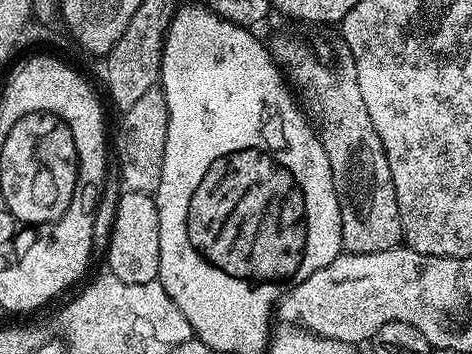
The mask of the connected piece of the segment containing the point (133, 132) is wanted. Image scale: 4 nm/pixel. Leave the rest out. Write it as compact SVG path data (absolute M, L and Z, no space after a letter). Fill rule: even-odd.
M159 86L144 91L135 106L120 113L121 125L117 128L117 168L121 171L124 187L130 192L156 193L163 174L163 154L167 150L167 102L165 92Z

